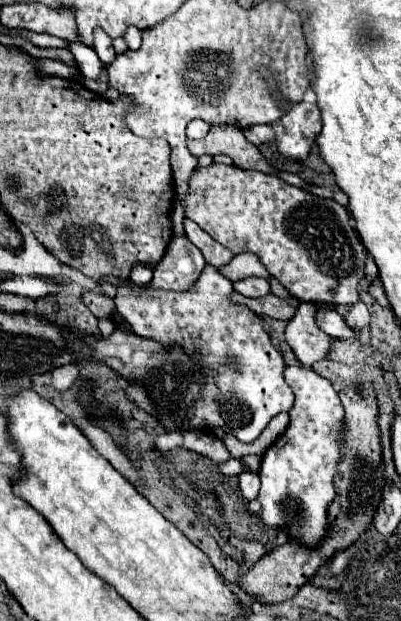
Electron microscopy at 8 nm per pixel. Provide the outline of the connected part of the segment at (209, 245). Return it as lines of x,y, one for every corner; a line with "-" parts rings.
184,219
184,231
186,231
186,237
202,251
206,263
214,265
214,267
222,267
228,263
228,259
234,257
232,251
228,251
226,247
222,247
220,243
216,243
206,231
202,231
194,221
190,219

